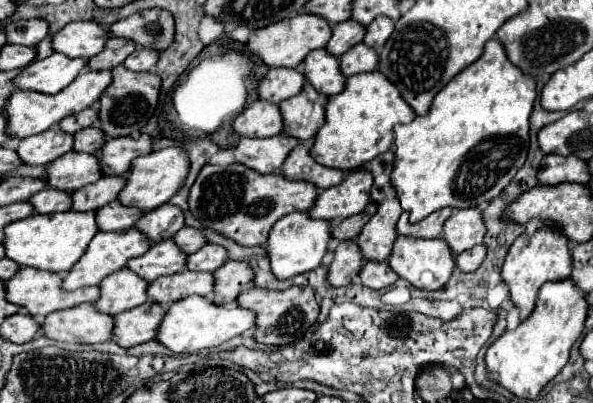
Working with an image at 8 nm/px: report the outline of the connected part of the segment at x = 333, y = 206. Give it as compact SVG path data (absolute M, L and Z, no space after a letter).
M350 171L348 177L330 189L324 189L312 209L308 211L314 219L328 219L328 221L340 221L346 217L352 217L356 213L362 213L364 207L370 203L370 187L374 179L366 171Z

